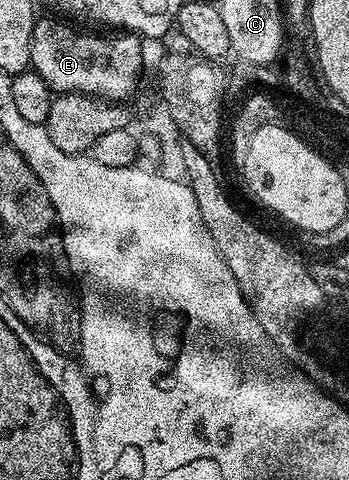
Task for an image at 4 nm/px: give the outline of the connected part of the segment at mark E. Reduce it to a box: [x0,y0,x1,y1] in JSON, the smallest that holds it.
[31,19,143,102]

